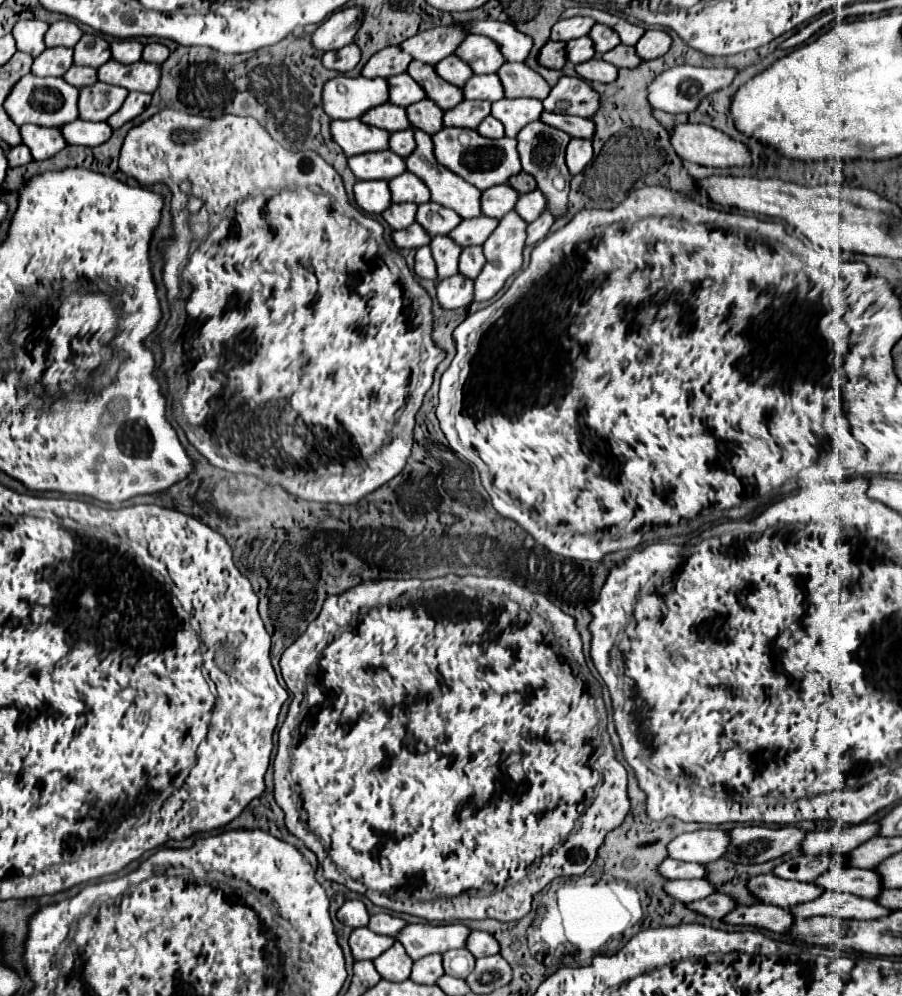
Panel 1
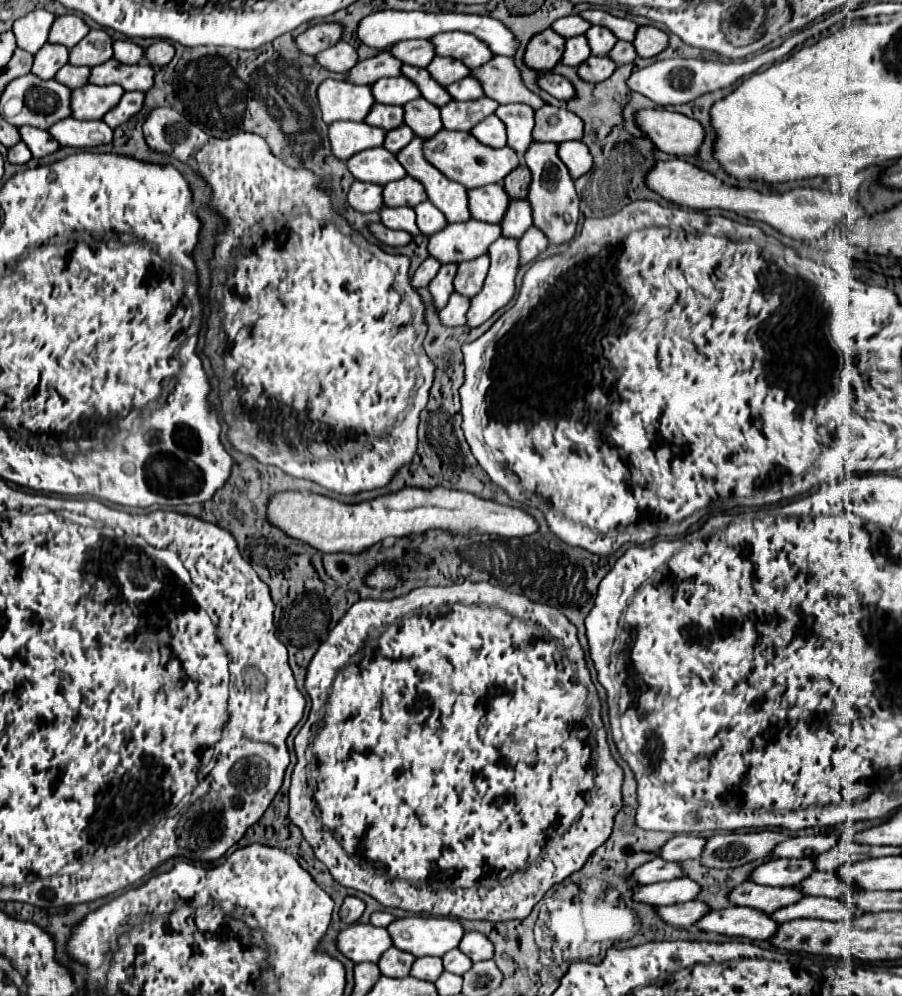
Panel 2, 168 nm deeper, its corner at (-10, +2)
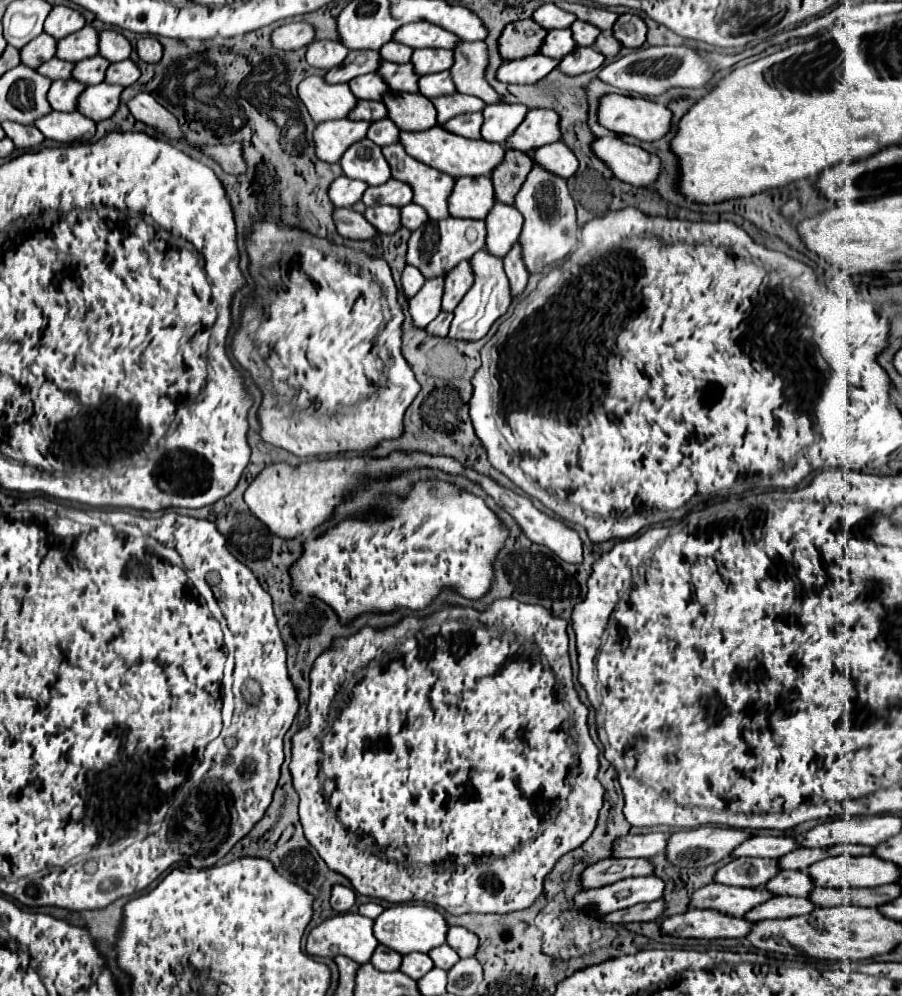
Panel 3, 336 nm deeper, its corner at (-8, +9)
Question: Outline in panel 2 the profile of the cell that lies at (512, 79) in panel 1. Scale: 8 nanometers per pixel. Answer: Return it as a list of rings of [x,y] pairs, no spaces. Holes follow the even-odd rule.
[[[495,55],[485,65],[471,69],[471,77],[475,77],[481,83],[481,89],[485,97],[507,105],[507,103],[525,103],[533,109],[543,107],[543,99],[521,83],[521,75],[517,67],[513,65],[511,57]]]

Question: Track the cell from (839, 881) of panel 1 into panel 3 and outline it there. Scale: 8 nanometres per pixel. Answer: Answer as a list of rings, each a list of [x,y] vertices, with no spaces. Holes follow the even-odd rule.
[[[781,870],[765,888],[777,896],[809,896],[815,888],[813,878],[803,870]]]

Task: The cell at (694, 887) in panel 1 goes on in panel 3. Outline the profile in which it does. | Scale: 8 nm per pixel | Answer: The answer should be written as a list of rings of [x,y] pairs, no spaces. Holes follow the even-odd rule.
[[[657,876],[643,878],[625,878],[617,884],[583,890],[575,896],[577,908],[595,906],[601,914],[609,914],[615,910],[629,908],[639,902],[653,902],[663,898],[665,882]]]

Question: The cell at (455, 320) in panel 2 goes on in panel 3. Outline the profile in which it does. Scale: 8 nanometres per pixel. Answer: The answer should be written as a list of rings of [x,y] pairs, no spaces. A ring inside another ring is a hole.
[[[439,312],[439,316],[427,326],[427,332],[433,334],[433,336],[447,336],[449,326],[451,326],[451,320],[453,320],[453,312],[449,312],[449,314]]]

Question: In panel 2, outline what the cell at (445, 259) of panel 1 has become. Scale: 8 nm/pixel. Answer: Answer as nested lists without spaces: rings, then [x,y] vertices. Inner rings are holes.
[[[443,265],[439,269],[439,273],[429,283],[429,293],[433,297],[433,305],[435,305],[437,311],[441,311],[447,305],[447,301],[449,301],[449,297],[453,293],[455,269],[457,269],[457,265]]]

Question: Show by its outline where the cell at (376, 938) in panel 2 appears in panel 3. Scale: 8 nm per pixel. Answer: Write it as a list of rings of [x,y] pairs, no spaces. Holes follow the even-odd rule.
[[[357,912],[329,918],[307,936],[307,952],[311,956],[335,958],[343,954],[359,964],[369,962],[377,944],[373,920]]]

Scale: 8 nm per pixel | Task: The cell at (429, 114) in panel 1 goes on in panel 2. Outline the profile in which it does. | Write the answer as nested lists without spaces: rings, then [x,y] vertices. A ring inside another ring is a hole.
[[[413,99],[403,105],[405,109],[405,125],[411,127],[411,131],[421,137],[433,137],[439,129],[443,129],[441,117],[439,117],[439,107],[431,105],[429,101],[423,99]]]

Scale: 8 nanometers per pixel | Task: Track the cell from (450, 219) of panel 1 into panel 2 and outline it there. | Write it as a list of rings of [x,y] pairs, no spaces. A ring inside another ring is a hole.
[[[429,201],[419,203],[415,209],[417,215],[417,227],[423,235],[431,235],[437,233],[439,229],[443,229],[447,225],[447,221],[443,221],[443,215],[439,215],[439,209],[435,209],[435,205],[431,205]]]

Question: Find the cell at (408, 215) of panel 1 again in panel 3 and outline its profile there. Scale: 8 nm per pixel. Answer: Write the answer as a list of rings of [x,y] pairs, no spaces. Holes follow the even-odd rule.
[[[395,206],[367,208],[363,214],[381,234],[393,234],[401,228],[401,210]]]

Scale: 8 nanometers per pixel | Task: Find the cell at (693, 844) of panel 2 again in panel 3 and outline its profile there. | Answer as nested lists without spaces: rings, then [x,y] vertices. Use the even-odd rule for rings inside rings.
[[[651,832],[641,836],[625,836],[615,840],[613,858],[651,858],[665,852],[665,842],[669,840],[667,832]]]

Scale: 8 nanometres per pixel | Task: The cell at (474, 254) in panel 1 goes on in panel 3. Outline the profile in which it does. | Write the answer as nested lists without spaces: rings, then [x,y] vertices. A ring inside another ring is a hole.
[[[459,262],[453,270],[445,276],[445,294],[443,294],[443,306],[441,310],[453,312],[455,306],[461,302],[465,292],[473,286],[473,268],[471,262]]]

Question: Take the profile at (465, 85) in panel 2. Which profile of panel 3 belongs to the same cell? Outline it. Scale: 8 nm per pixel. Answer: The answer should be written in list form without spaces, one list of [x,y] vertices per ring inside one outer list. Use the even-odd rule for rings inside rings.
[[[439,72],[439,74],[427,74],[419,78],[419,90],[427,98],[443,96],[443,94],[455,94],[453,78],[449,78],[449,72]]]

